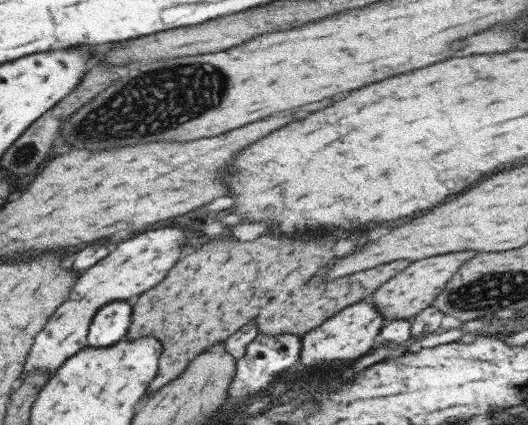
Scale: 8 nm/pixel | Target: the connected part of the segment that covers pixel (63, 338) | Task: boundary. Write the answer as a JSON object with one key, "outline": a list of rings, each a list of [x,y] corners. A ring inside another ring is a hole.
{"outline":[[[178,226],[144,232],[136,238],[120,242],[106,258],[98,260],[94,266],[82,272],[82,276],[72,286],[68,298],[56,308],[56,314],[48,318],[40,334],[36,334],[24,364],[24,374],[34,368],[40,368],[40,370],[48,370],[46,372],[48,379],[54,376],[56,370],[69,356],[76,354],[87,345],[87,330],[91,318],[100,306],[115,300],[126,301],[130,296],[138,296],[144,290],[156,286],[168,274],[172,264],[178,260],[180,248],[190,238],[190,234],[192,230]]]}

